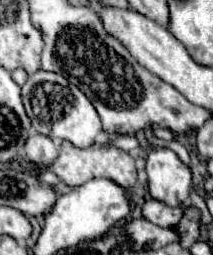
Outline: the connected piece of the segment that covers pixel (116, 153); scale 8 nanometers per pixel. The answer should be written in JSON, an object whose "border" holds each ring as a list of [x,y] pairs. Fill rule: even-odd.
{"border":[[[64,141],[62,147],[60,147],[58,157],[54,159],[54,163],[48,169],[54,171],[70,187],[78,187],[78,185],[82,185],[82,183],[86,183],[90,179],[96,179],[96,177],[114,179],[118,185],[122,185],[126,189],[130,189],[136,183],[134,159],[126,151],[122,151],[122,149],[114,147],[114,145],[98,145],[98,143],[94,143],[88,149],[78,149],[72,143]]]}

